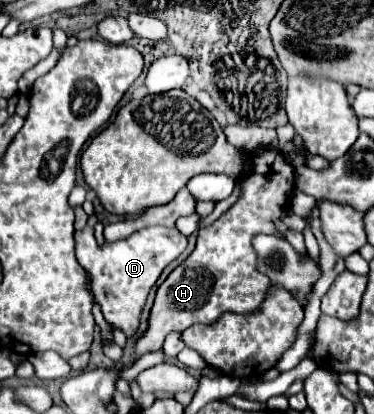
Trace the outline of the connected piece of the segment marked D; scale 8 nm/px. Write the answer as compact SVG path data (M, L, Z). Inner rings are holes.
M85 227L83 231L75 233L75 255L77 261L89 271L93 283L93 295L101 305L103 317L113 325L121 327L127 337L131 337L139 325L139 313L145 305L145 299L155 285L161 271L177 259L187 247L187 237L173 229L165 227L145 227L135 231L131 237L115 243L105 243L97 247L93 229Z

